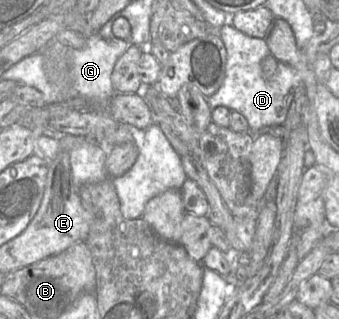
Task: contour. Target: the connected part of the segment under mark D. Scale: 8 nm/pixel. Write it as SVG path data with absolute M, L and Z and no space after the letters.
M230 24L220 28L220 37L227 53L225 77L217 92L208 98L210 108L223 106L241 113L254 136L266 127L283 125L293 95L302 83L299 74L288 64L278 61L275 75L267 80L261 68L262 60L271 55L266 39L250 37Z

